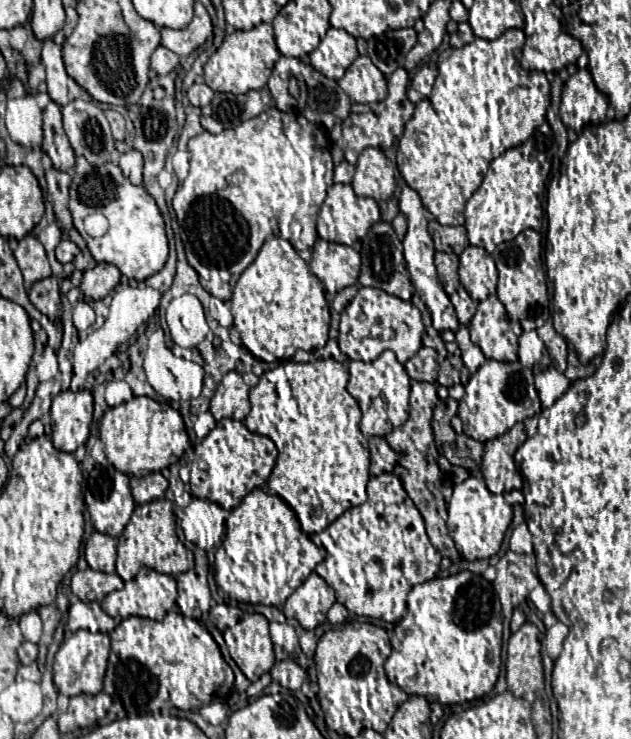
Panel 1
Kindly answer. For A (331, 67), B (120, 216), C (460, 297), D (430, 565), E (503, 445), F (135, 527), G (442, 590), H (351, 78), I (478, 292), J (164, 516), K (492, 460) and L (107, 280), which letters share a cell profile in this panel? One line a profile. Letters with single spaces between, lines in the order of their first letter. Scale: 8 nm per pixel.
A
B
C
D
E K
F J
G
H
I
L

